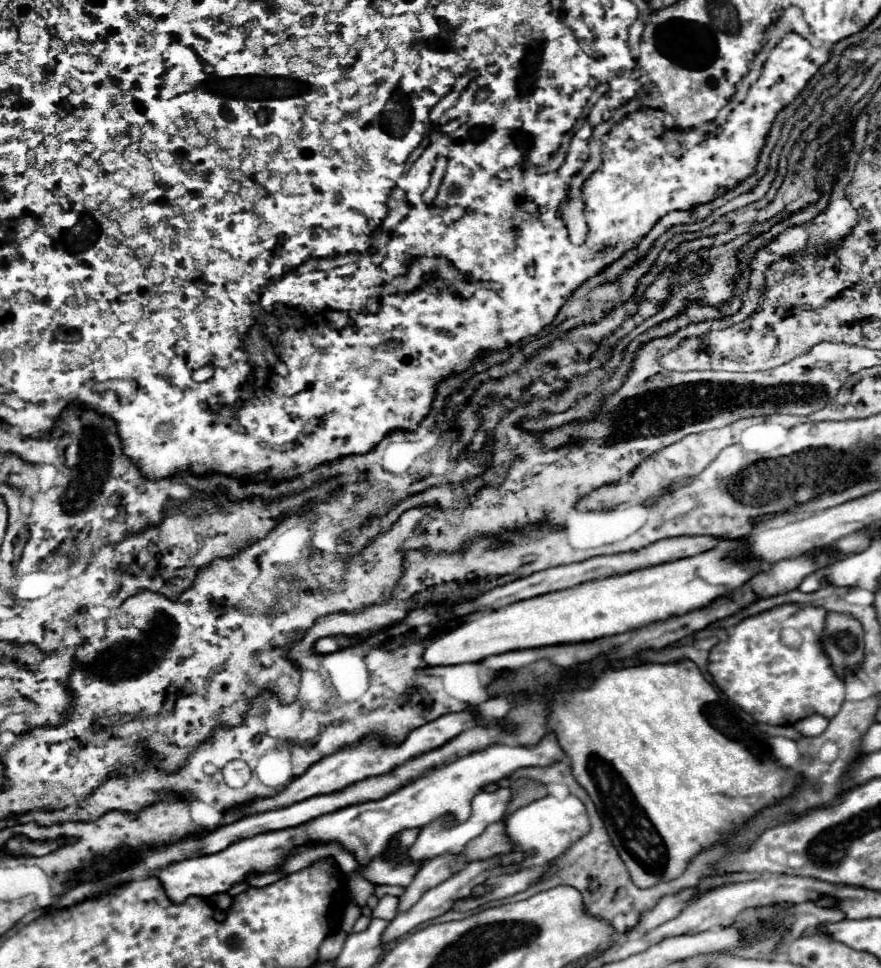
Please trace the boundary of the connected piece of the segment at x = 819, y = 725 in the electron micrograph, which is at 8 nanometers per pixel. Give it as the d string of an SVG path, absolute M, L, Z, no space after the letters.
M818 714L802 718L802 720L798 720L794 724L796 732L800 732L802 736L818 736L818 734L822 734L826 730L826 726L828 726L828 718L826 716L818 716Z

